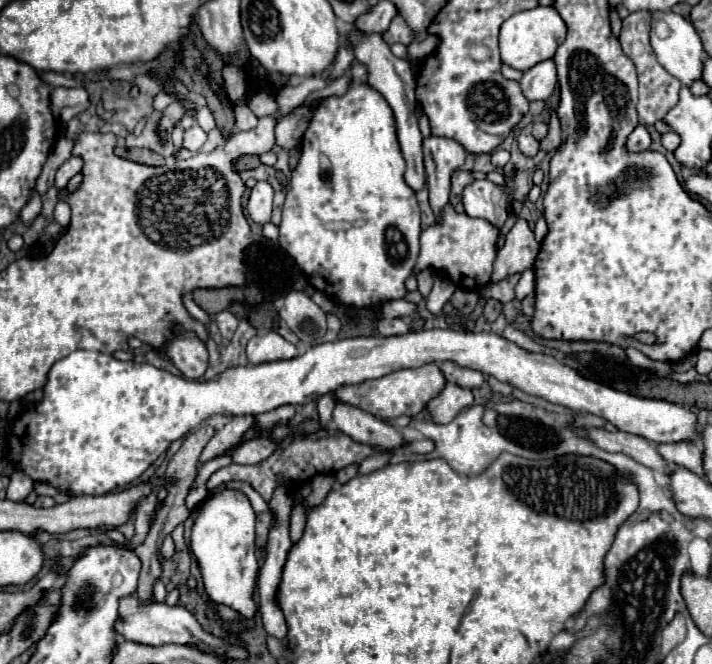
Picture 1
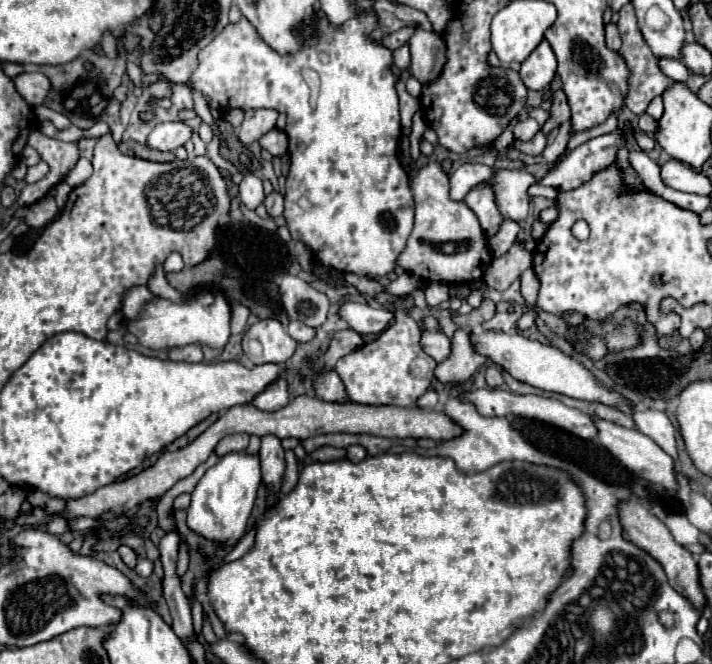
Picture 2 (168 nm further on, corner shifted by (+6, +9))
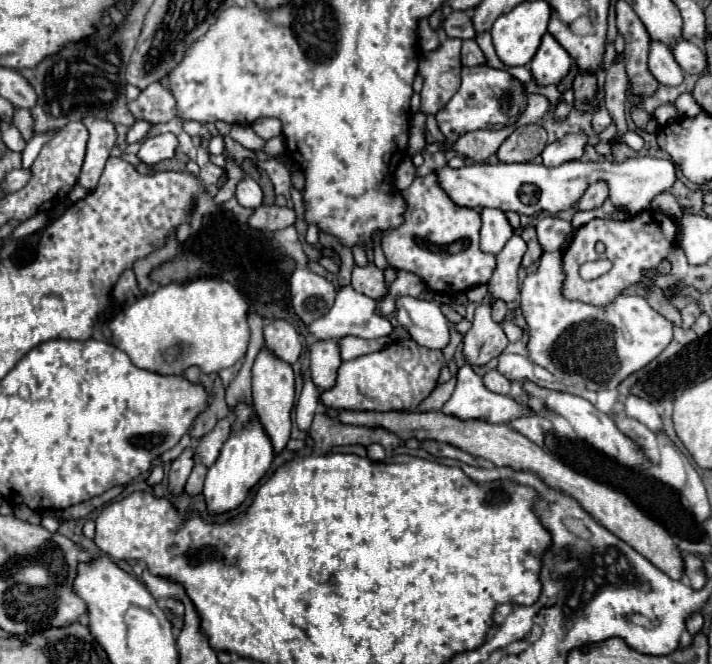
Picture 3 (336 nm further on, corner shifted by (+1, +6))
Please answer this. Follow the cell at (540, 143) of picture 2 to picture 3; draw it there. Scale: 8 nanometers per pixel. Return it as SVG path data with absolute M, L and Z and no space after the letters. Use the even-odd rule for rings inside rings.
M583 133L565 135L563 139L553 141L543 149L543 153L541 153L543 165L555 167L555 165L561 165L567 161L575 161L583 155L583 147L585 147L585 135Z

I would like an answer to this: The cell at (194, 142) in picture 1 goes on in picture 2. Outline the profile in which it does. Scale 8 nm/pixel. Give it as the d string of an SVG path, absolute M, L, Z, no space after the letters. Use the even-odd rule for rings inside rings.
M176 120L176 122L164 122L164 124L156 124L152 128L152 132L148 134L146 146L152 150L176 150L180 146L184 146L184 142L188 142L192 136L190 126L186 126L184 122Z

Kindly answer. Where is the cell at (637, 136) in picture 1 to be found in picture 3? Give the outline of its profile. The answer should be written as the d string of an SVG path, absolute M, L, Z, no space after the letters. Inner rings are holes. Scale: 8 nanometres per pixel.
M597 181L595 185L587 187L587 193L583 193L577 209L593 209L593 207L601 207L603 201L607 199L609 189L607 185L603 185L603 181Z

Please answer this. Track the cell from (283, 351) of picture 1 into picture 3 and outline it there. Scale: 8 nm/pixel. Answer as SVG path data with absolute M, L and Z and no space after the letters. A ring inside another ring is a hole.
M275 319L265 325L265 349L271 349L275 357L293 365L301 355L301 341L291 323L283 319Z

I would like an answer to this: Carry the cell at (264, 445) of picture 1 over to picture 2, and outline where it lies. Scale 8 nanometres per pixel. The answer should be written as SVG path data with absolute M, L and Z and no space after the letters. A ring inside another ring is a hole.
M230 434L230 436L224 436L224 438L216 444L214 452L216 452L218 456L222 456L222 454L228 454L228 452L240 452L240 450L244 450L246 446L248 446L248 436L246 436L246 434Z

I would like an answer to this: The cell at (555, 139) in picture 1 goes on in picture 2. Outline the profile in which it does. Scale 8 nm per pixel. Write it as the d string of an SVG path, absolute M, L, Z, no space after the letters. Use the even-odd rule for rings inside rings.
M558 90L554 92L554 104L552 104L552 112L550 112L550 120L542 126L542 132L548 134L554 126L558 124L564 124L570 120L570 104L568 104L568 98L564 94L564 90Z

